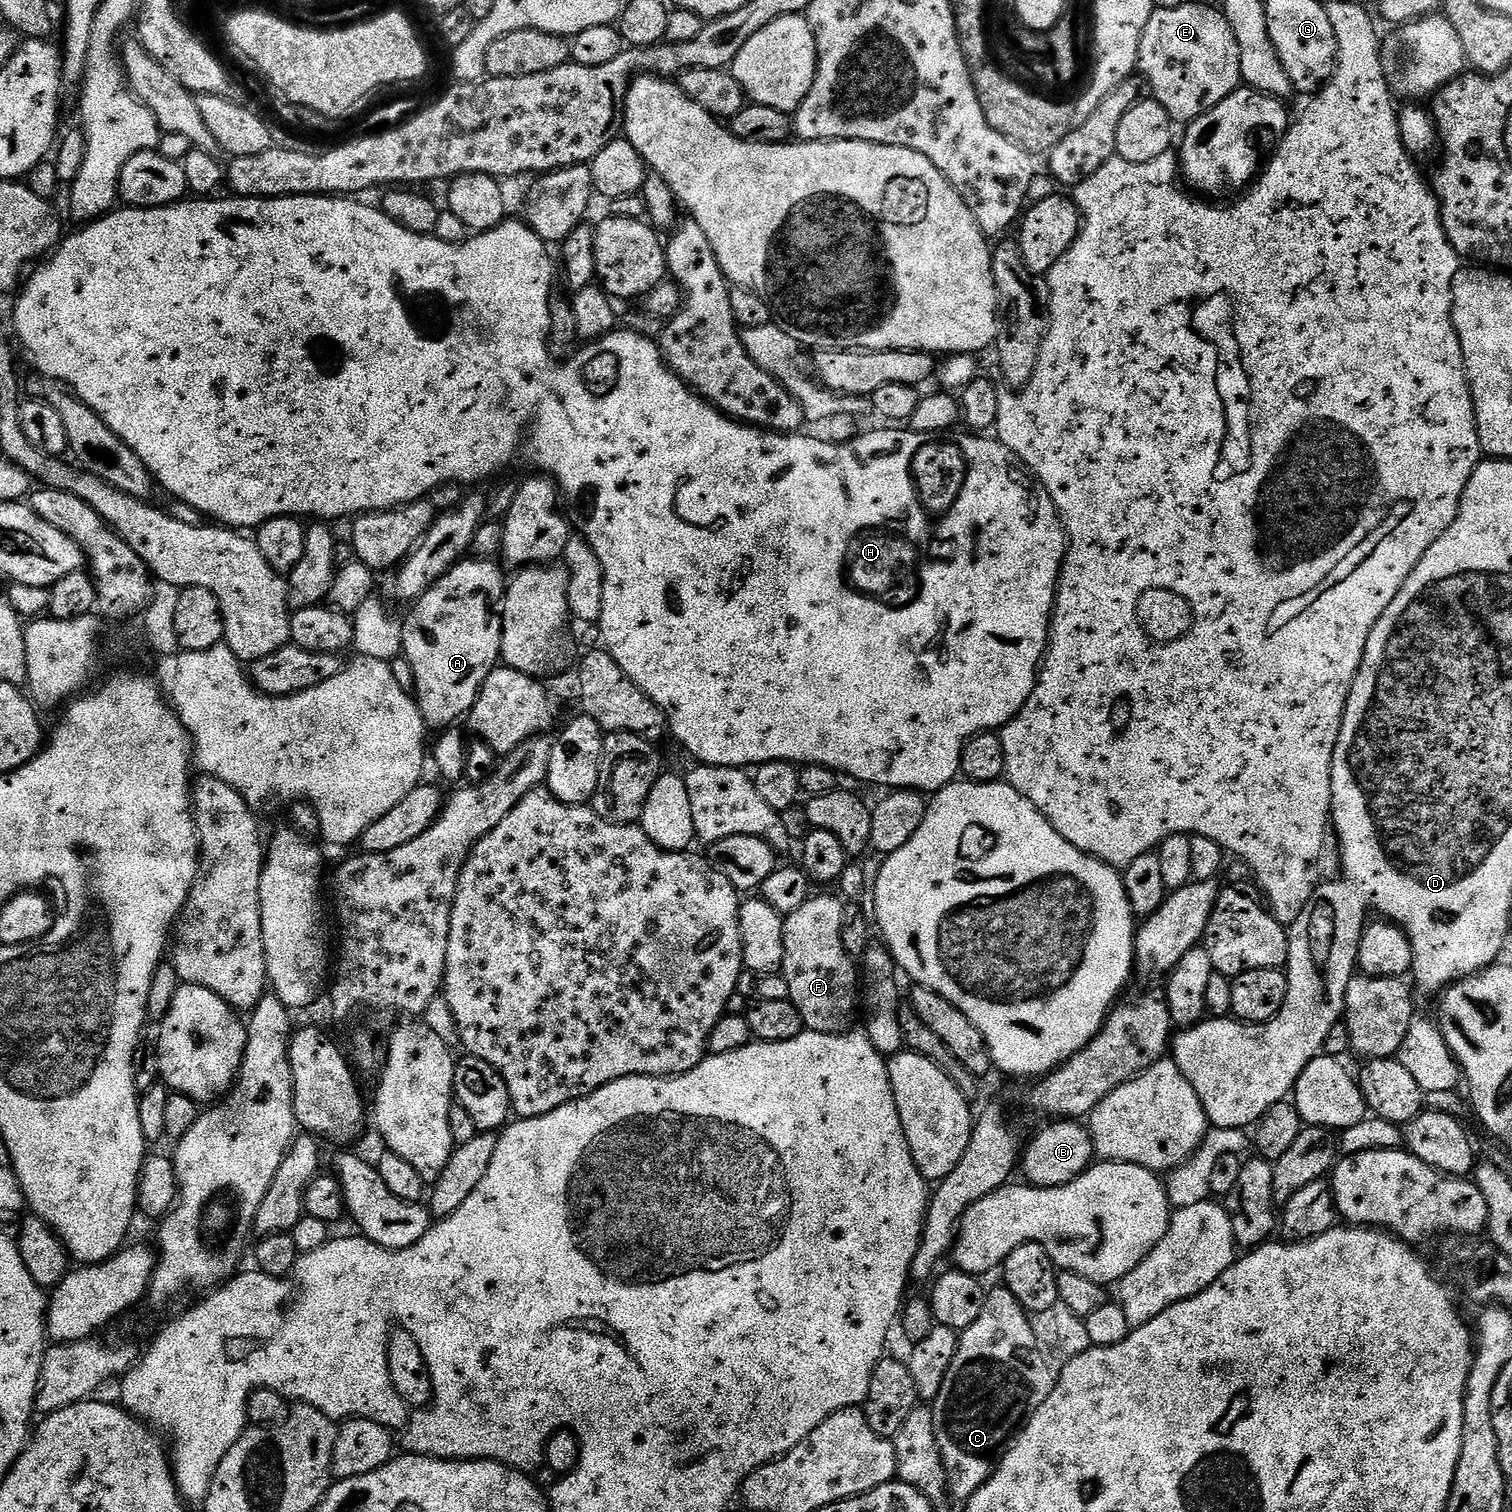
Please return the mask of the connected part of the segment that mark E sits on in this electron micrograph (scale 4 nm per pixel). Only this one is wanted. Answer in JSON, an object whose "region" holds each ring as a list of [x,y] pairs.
{"region":[[[1181,2],[1177,8],[1157,7],[1142,30],[1142,42],[1138,50],[1138,72],[1146,81],[1151,95],[1172,115],[1173,121],[1191,122],[1206,114],[1218,102],[1241,87],[1240,59],[1238,58],[1238,38],[1230,30],[1223,11],[1219,7],[1211,8],[1208,4],[1188,4]]]}

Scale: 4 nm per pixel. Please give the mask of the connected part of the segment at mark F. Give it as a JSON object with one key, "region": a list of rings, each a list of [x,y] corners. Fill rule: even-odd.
{"region":[[[813,895],[805,904],[798,906],[786,917],[784,922],[784,966],[782,974],[786,978],[788,999],[802,1014],[802,1022],[809,1032],[822,1034],[844,1034],[853,1027],[852,1019],[858,1008],[858,994],[856,998],[856,978],[858,982],[857,961],[843,948],[842,942],[842,914],[845,901],[839,895]]]}

